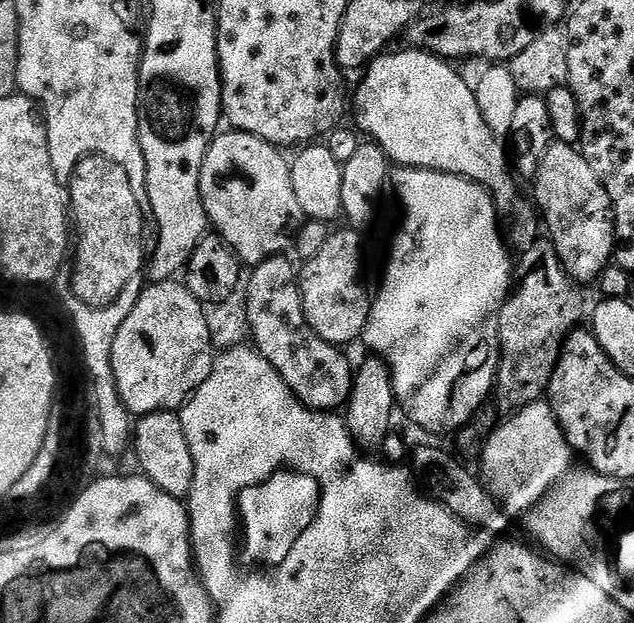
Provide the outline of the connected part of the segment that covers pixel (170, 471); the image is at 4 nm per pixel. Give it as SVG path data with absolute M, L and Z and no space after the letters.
M172 410L151 412L136 419L132 431L132 453L137 453L137 462L141 465L140 473L154 482L167 496L185 500L193 490L195 480L195 460L191 456L191 444L183 432L180 413Z

